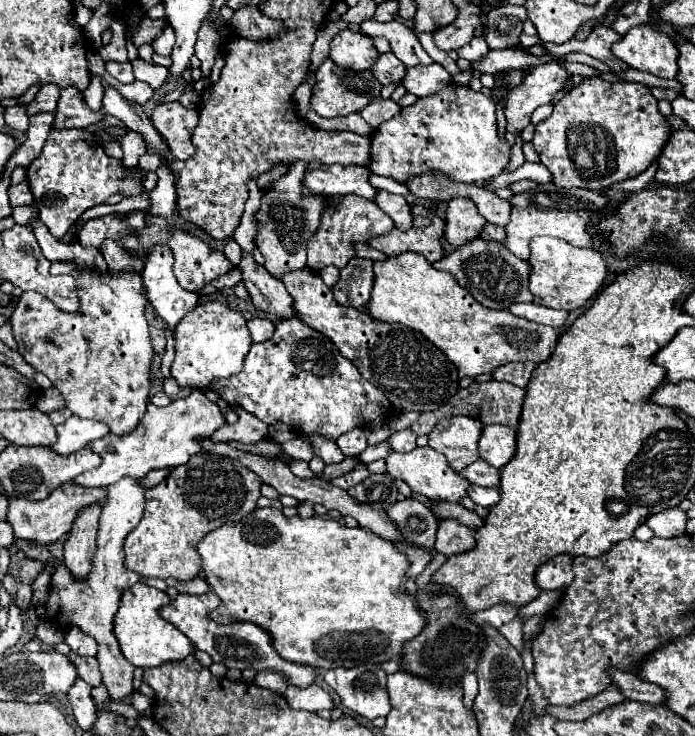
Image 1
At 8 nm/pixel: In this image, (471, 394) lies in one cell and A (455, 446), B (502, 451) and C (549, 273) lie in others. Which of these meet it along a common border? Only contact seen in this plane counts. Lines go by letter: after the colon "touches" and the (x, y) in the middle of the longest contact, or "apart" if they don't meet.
A: touches (455, 416)
B: touches (500, 424)
C: apart

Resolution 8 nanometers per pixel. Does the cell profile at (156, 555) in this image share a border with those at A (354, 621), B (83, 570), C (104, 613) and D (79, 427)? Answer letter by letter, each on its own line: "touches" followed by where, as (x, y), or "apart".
A: touches (215, 530)
B: apart
C: touches (128, 534)
D: apart

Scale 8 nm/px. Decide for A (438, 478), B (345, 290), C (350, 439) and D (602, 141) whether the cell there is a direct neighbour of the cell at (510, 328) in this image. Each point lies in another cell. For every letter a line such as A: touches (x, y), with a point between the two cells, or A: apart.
A: apart
B: touches (372, 285)
C: apart
D: apart

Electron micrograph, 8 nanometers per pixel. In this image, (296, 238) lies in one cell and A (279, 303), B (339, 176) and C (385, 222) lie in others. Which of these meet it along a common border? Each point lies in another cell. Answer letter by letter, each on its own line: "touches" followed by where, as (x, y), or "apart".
A: touches (270, 272)
B: touches (304, 177)
C: touches (315, 230)

